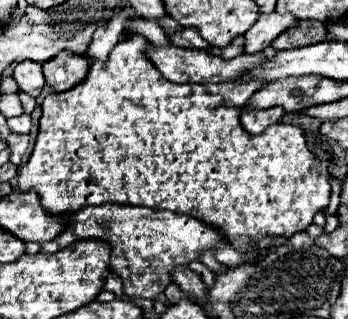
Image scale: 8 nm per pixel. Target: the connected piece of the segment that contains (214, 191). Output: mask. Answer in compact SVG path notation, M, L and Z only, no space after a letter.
M141 34L131 36L129 40L119 42L111 54L109 60L105 64L99 64L93 60L91 70L87 80L81 82L81 86L77 84L75 88L67 90L67 92L52 93L43 100L43 116L41 116L41 128L39 128L39 136L33 148L31 158L19 168L19 190L29 192L35 190L41 196L41 204L45 210L55 212L55 214L65 214L65 212L77 212L85 206L93 206L93 204L101 204L101 202L113 202L113 204L131 204L131 206L147 206L147 208L159 208L159 210L171 210L171 212L179 212L179 214L191 214L197 220L217 228L225 240L229 240L229 244L237 250L245 250L249 244L253 244L251 240L255 240L255 246L259 246L261 250L267 248L271 244L271 240L275 236L287 236L291 238L297 232L307 230L307 226L313 222L313 216L317 212L321 212L323 208L327 208L329 204L329 196L331 196L331 184L329 184L329 172L327 172L327 162L317 160L305 142L303 130L299 126L291 126L291 124L275 124L269 126L269 130L261 132L261 136L249 136L249 132L245 132L239 124L239 108L243 108L245 100L255 92L266 86L268 82L259 80L249 81L249 84L239 84L239 82L229 82L225 86L221 84L173 84L169 80L165 80L157 68L145 58L145 48L147 48L147 40Z

